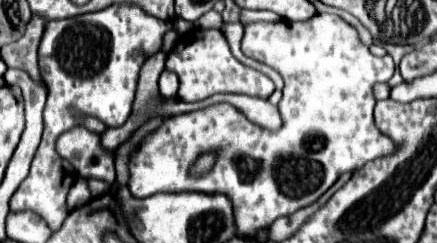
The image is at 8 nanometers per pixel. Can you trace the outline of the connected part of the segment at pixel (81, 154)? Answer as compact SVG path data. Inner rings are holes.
M74 127L58 137L56 153L70 161L78 175L114 183L114 153L102 147L98 133L86 127Z

